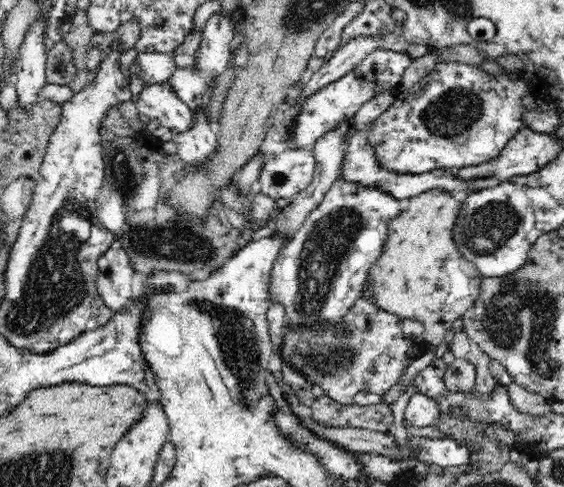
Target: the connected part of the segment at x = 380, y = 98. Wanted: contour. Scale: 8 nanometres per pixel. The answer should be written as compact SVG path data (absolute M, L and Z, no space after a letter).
M383 91L376 94L376 96L372 97L372 100L368 100L368 102L364 103L358 109L352 122L354 130L352 130L344 148L344 166L342 166L342 176L340 176L340 178L344 179L344 181L360 183L369 188L378 188L398 201L406 198L412 199L413 197L419 196L419 194L436 189L450 192L454 190L472 192L483 189L482 185L476 185L476 183L474 183L473 188L472 184L468 183L468 180L456 179L453 170L445 168L434 169L422 174L402 175L378 165L378 162L376 162L376 153L372 151L372 147L368 144L368 126L372 124L380 114L386 112L386 109L394 102L395 97L395 91Z

